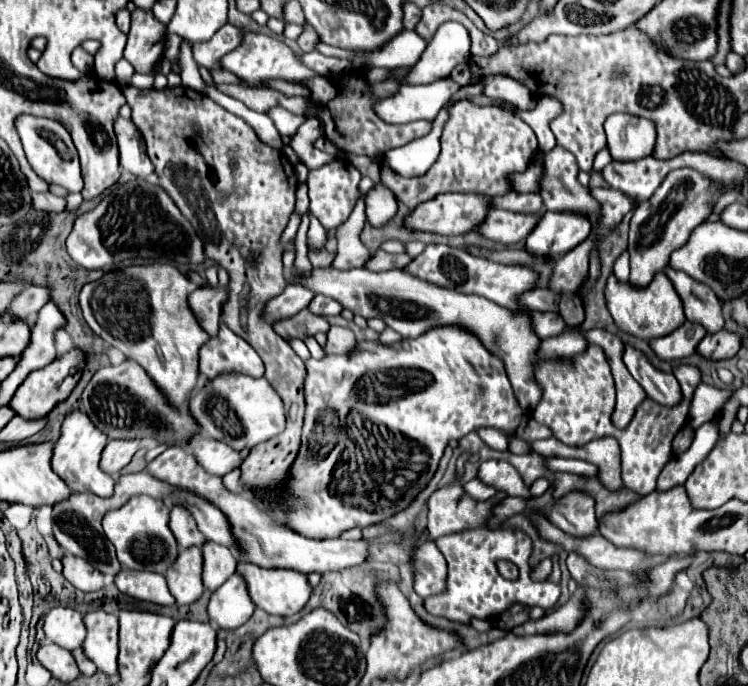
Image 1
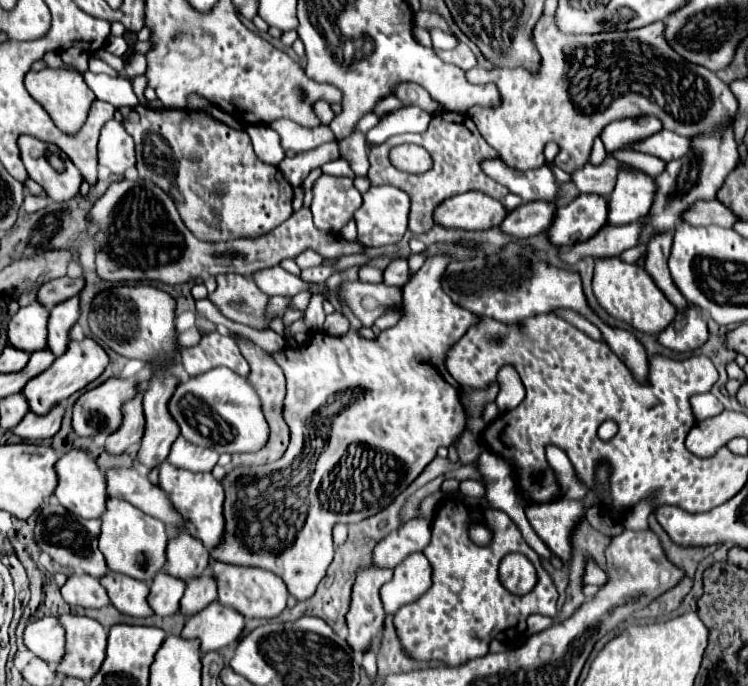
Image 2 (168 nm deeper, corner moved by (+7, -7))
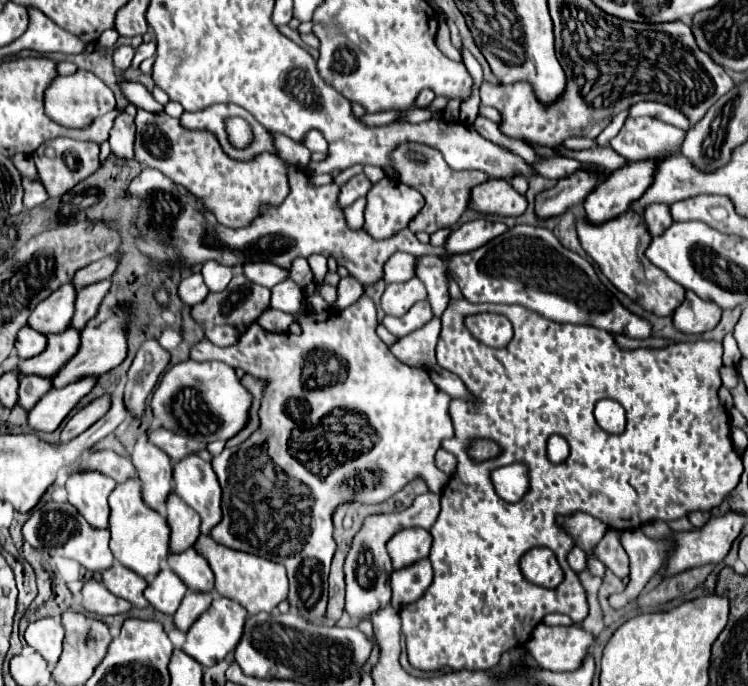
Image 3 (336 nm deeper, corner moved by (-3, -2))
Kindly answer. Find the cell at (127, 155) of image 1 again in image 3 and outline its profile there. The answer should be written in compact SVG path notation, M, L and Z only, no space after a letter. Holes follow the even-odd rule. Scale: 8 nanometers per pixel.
M123 112L115 118L115 126L109 136L109 146L115 158L131 160L135 156L133 144L135 144L135 124L133 124L133 118Z

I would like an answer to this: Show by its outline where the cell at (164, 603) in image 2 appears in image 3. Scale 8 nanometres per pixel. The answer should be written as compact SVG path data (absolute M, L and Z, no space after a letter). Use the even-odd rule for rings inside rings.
M163 568L155 576L155 580L145 588L145 598L159 612L173 616L187 590L189 588L183 584L183 580L179 580L179 576L175 576L169 568Z

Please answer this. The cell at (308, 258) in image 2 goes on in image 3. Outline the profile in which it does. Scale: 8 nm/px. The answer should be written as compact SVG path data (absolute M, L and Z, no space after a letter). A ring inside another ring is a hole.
M311 254L311 256L307 258L307 262L309 262L311 270L313 270L313 280L315 280L315 284L321 286L321 284L323 284L323 278L325 278L325 274L327 274L327 258L321 256L321 254Z

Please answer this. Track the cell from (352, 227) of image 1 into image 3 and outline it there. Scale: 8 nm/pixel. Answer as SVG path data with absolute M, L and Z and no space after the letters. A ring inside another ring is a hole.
M396 252L385 262L385 282L405 282L415 276L415 256L407 252Z

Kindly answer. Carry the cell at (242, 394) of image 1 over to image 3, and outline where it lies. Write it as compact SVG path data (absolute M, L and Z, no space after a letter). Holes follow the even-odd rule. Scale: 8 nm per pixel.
M185 360L165 372L151 396L151 410L161 420L163 428L183 432L183 436L195 436L197 440L231 440L249 422L249 410L253 396L243 388L241 378L225 362L193 362Z

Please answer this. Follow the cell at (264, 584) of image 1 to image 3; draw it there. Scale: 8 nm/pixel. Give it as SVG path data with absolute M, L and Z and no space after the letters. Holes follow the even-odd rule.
M199 536L199 540L195 542L195 548L199 548L199 552L203 552L203 556L207 558L207 562L215 574L215 592L239 602L243 608L247 608L247 612L251 616L255 616L259 612L271 614L279 606L279 602L287 600L289 582L287 582L283 564L259 558L255 554L231 550L227 546L217 544L209 536Z

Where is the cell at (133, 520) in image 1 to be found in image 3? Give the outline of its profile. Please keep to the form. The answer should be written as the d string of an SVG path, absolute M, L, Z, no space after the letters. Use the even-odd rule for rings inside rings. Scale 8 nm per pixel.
M127 480L127 484L119 484L109 496L109 506L111 506L109 548L115 560L119 560L123 566L131 568L133 572L137 572L139 576L147 580L155 578L161 570L161 564L169 556L171 528L169 528L167 518L145 504L141 496L141 486L135 484L135 480Z

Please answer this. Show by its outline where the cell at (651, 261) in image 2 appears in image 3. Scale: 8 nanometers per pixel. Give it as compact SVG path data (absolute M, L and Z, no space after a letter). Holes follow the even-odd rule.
M651 204L645 210L645 222L647 222L647 230L653 238L661 236L671 224L671 214L669 214L669 206L667 204Z

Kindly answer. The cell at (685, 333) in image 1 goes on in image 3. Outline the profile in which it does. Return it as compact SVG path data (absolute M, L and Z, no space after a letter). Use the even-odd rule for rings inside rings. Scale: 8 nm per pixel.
M687 292L685 302L673 312L673 326L683 334L705 334L717 326L721 312L719 306Z

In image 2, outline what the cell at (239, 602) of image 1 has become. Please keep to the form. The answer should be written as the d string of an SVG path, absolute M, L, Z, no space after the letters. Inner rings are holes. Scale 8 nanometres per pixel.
M213 601L203 611L187 619L181 637L199 639L199 651L205 655L233 645L241 637L243 627L245 619L241 613Z

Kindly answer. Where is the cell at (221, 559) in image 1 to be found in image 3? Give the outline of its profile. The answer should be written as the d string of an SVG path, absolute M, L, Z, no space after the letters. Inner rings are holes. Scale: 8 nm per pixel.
M189 590L187 596L183 598L179 610L175 612L175 626L181 630L181 632L187 632L189 626L211 606L213 602L213 596L211 592L193 592Z

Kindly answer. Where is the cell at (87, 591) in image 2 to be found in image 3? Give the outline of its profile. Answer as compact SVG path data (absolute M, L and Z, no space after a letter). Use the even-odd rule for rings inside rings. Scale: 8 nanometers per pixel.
M89 578L83 586L83 600L81 600L83 608L87 612L93 614L101 614L101 616L111 616L111 614L121 614L127 612L131 608L131 604L123 598L117 598L115 594L111 594L105 584L101 580Z

